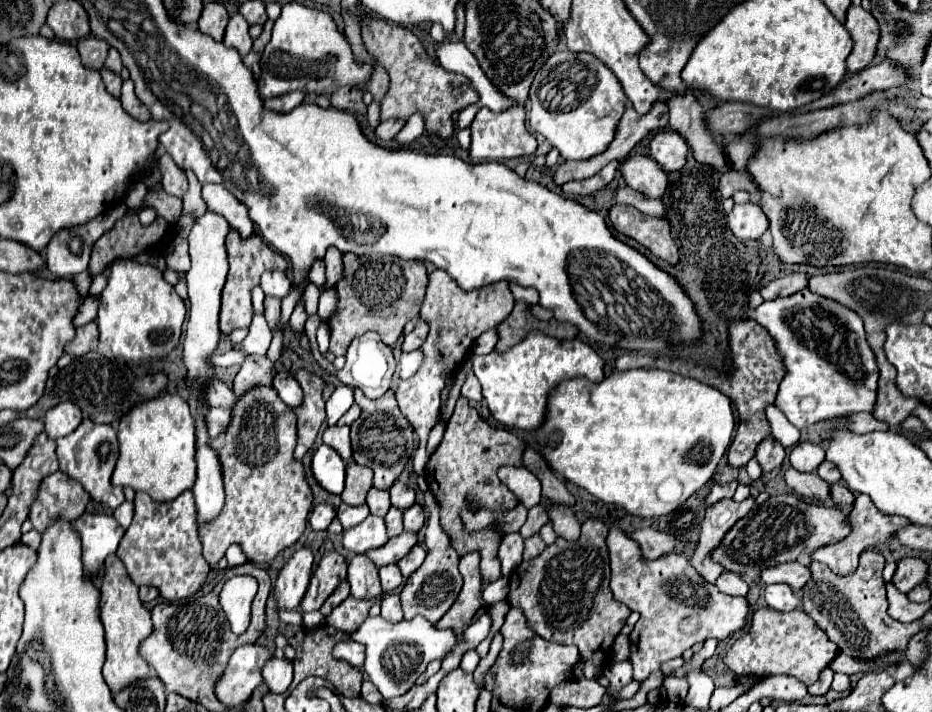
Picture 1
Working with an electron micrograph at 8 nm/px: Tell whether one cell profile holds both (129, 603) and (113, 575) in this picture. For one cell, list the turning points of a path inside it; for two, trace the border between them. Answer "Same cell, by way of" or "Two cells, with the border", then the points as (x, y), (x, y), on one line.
Same cell, by way of (123, 590)

